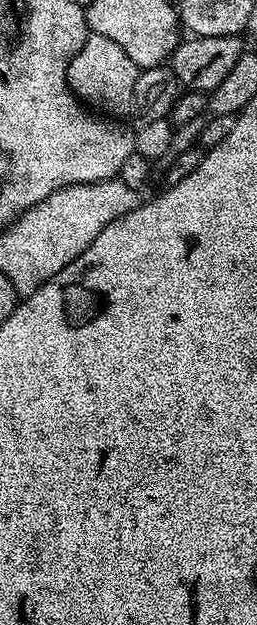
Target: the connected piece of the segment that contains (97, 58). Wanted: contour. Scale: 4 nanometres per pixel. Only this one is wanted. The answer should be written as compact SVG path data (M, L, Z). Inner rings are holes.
M91 33L83 49L71 56L65 79L69 83L69 90L86 108L97 113L109 113L105 111L117 111L132 104L138 74L135 61L131 61L131 57L127 57L127 53L123 53L115 41Z

